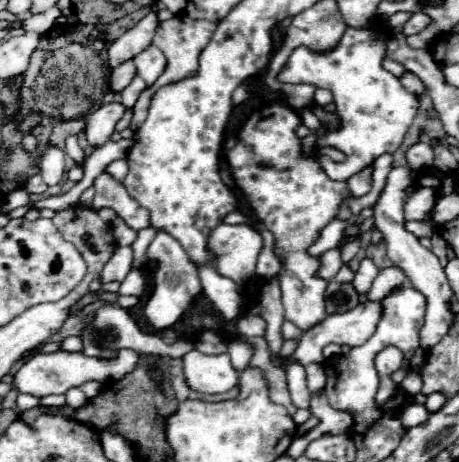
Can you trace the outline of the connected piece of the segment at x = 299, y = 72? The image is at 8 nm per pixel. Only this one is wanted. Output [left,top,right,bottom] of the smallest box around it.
[280,27,418,181]

